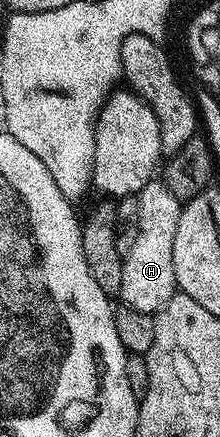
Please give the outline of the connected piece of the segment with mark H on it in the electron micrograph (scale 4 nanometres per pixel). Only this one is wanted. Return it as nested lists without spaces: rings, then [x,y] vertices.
[[[153,180],[144,185],[136,195],[138,200],[138,237],[130,252],[123,255],[122,288],[118,295],[119,301],[130,308],[138,308],[138,312],[155,315],[178,292],[176,277],[174,276],[174,232],[178,229],[178,216],[182,205],[181,199],[170,192],[170,188],[163,180]]]

